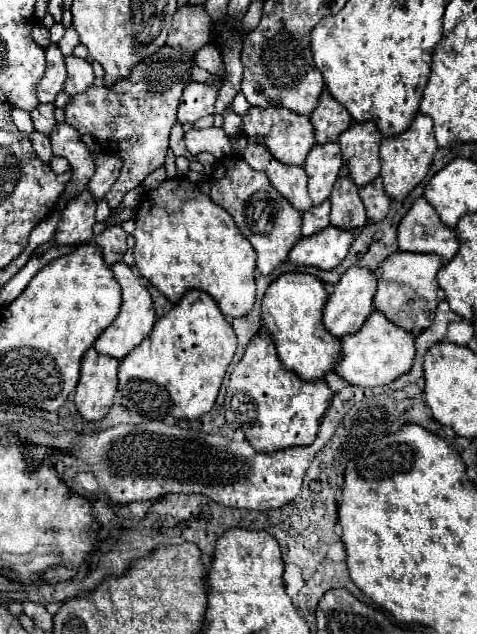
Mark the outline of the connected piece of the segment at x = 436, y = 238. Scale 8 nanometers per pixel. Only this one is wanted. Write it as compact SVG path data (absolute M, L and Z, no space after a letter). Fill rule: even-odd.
M418 198L398 226L398 246L404 252L438 254L448 262L458 252L460 242L456 230L440 222L432 204Z

